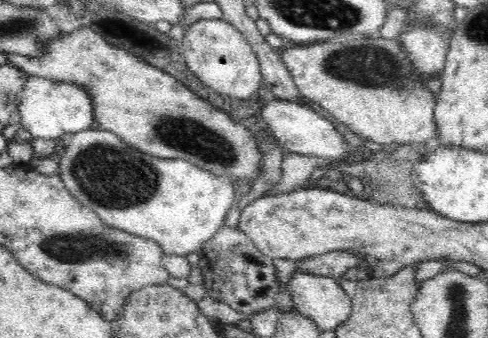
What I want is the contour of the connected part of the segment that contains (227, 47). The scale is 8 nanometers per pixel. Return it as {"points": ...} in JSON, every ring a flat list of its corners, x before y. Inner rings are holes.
{"points":[[200,19,186,28,184,38,181,42,185,62,192,74,196,74,204,85,220,92,220,96,234,96,239,100,250,100,256,98,258,89,263,82,260,61,248,39,232,23,224,19]]}

